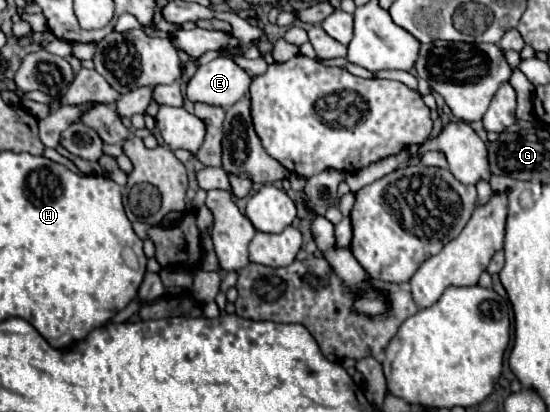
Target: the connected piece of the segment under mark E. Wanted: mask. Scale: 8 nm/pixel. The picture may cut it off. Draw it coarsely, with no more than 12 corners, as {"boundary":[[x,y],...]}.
{"boundary":[[216,58],[188,82],[192,102],[228,108],[248,94],[252,76]]}

